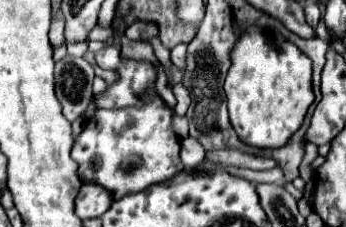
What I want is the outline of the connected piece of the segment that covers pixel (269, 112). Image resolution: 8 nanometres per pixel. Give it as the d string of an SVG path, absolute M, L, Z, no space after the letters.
M249 27L237 41L235 49L231 51L231 69L225 79L225 93L227 93L227 105L229 105L229 117L231 125L237 131L239 139L251 147L283 147L289 143L291 135L301 127L307 109L311 107L315 95L311 87L311 63L309 57L305 57L297 47L291 43L285 43L279 39L279 45L271 43L261 29Z

